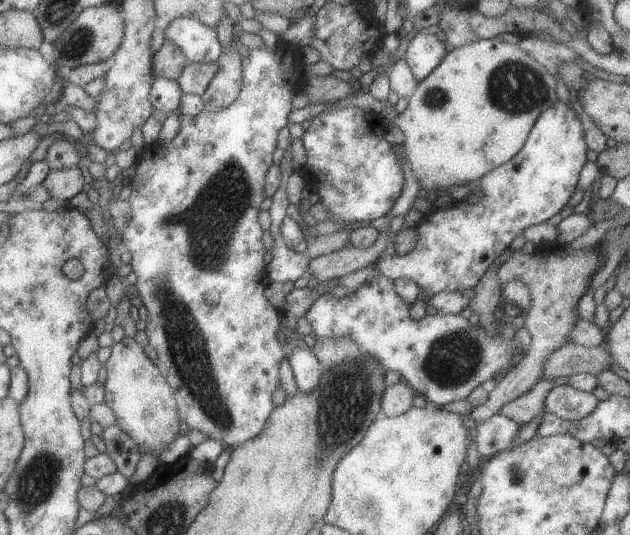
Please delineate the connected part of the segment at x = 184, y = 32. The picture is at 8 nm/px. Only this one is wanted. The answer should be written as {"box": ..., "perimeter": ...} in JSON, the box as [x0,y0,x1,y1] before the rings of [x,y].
{"box":[161,17,221,63],"perimeter":[[[181,17],[161,25],[163,36],[173,42],[186,61],[191,63],[216,63],[221,46],[213,28],[195,18]]]}

